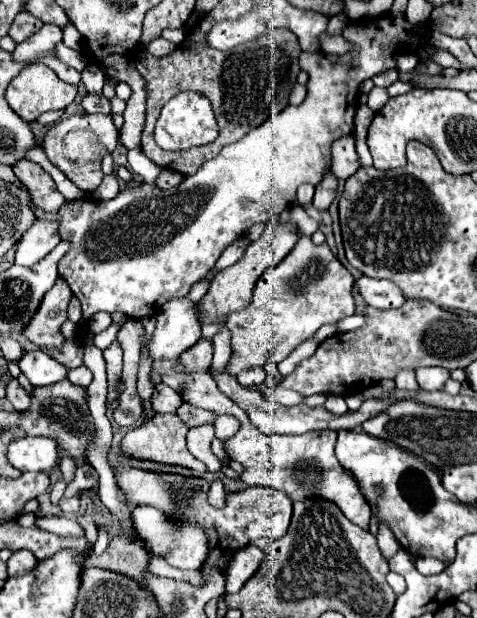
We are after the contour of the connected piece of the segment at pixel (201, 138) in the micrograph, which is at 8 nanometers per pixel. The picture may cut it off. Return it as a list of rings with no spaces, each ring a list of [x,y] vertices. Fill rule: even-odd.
[[[190,91],[172,97],[164,105],[164,109],[158,117],[154,137],[156,137],[156,143],[162,149],[168,149],[168,151],[190,149],[194,145],[212,143],[218,137],[218,125],[216,125],[216,119],[214,119],[214,113],[212,113],[212,107],[210,107],[208,99],[204,95],[196,95],[196,93],[190,93]]]

